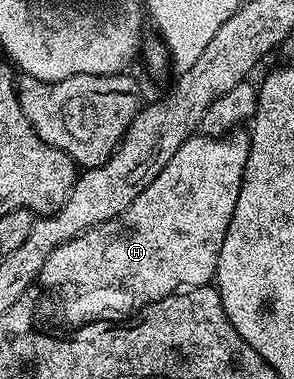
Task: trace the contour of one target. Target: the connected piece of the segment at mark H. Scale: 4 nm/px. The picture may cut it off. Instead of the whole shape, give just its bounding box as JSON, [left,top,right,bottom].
[38,127,250,301]

